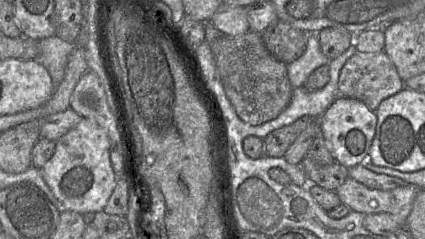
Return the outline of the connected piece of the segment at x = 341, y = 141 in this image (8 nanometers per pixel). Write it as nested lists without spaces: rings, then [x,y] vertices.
[[[339,96],[320,117],[320,135],[327,142],[334,161],[352,168],[363,165],[369,154],[377,126],[376,113],[363,102]]]

